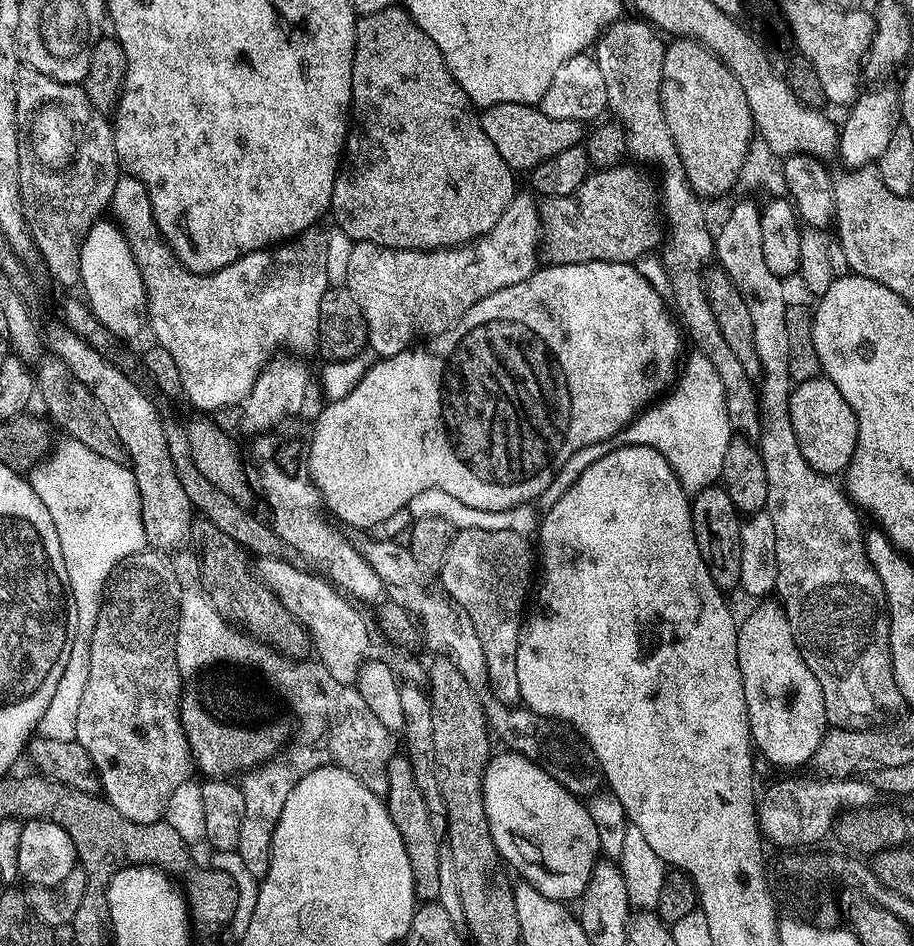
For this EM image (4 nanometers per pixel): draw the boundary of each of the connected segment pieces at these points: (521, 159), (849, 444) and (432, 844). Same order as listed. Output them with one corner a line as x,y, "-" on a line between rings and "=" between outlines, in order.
495,104
479,113
480,128
494,144
494,150
502,156
513,170
531,170
542,162
562,154
562,150
575,148
585,139
586,128
578,120
559,120
550,118
531,104
=
815,376
814,379
793,387
792,397
788,400
788,413
804,461
825,476
835,477
836,472
843,473
854,458
858,422
850,402
842,398
842,390
838,390
838,386
834,386
834,382
830,382
827,376
=
394,754
384,771
386,778
386,803
388,813
398,826
398,834
402,834
402,842
406,846
406,854
410,858
410,870
414,874
414,890
420,902
432,902
438,897
438,874
442,867
441,837
434,834
434,826
430,826
430,810
426,810
426,798
422,798
422,790
418,786
418,778
414,774
414,766
407,755

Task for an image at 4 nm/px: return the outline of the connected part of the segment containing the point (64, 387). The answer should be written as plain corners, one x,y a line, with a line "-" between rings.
41,355
34,368
34,379
39,399
40,396
44,399
43,411
59,431
61,428
71,439
82,442
82,446
90,446
94,454
102,454
102,458
110,458
110,462
123,464
128,460
118,434
114,434
114,426
110,426
110,417
106,410
102,410
102,402
98,402
91,390
82,386
74,374
70,374
70,366
66,366
61,356

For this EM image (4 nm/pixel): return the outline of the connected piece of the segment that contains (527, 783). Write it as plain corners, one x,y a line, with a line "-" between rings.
511,750
501,753
501,756
493,755
489,759
488,769
484,772
484,805
494,846
498,846
505,865
513,869
516,867
524,875
521,877
546,894
546,898
561,902
575,901
586,890
601,855
594,818
590,818
585,801
566,791
551,776
547,767

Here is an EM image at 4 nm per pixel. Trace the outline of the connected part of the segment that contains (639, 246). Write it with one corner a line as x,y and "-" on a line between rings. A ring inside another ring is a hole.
628,162
621,163
619,166
615,168
602,168
596,171
593,171
585,180
582,182
582,186
579,188
578,191
574,195
570,196
549,196
547,199
543,201
542,204
542,240
543,243
546,245
546,252
549,252
552,257
550,257
551,263
554,264
585,264
586,262
590,262
591,260
597,260
598,262
610,262
611,264
632,264
633,262
640,259
641,256
651,253
653,251
652,248
655,246
656,243
660,240
660,220
662,224
662,216
661,213
658,211
658,188
656,185
656,188
654,185
652,185
652,180
650,177
647,176
646,173
643,172
640,168
631,168
630,165
628,165

